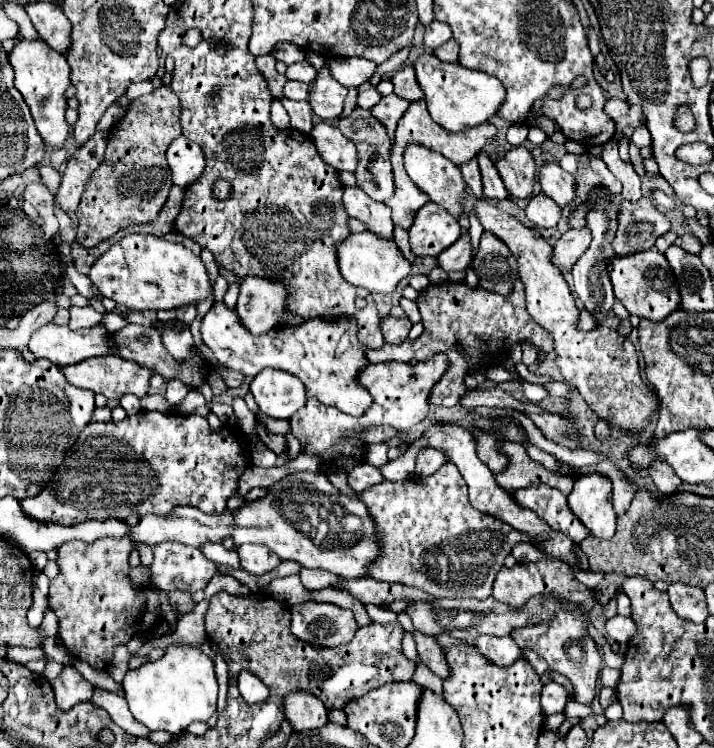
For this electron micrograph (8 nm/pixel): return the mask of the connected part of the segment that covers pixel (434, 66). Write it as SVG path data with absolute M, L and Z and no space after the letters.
M424 53L414 63L416 79L422 85L426 93L426 105L432 119L444 127L446 131L466 131L470 127L476 127L484 121L490 121L500 105L504 103L504 85L500 79L486 75L482 71L464 69L460 63L444 63L434 57L434 53Z

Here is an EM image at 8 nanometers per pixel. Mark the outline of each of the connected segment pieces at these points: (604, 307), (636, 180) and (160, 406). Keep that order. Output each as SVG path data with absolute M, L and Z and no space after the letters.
M596 201L596 205L592 205L592 209L588 211L588 217L586 217L586 225L592 231L592 243L590 243L588 251L580 257L580 261L576 261L576 265L572 267L574 293L576 293L576 297L580 297L584 301L588 311L598 313L600 323L606 317L606 313L612 309L612 303L614 303L612 283L610 283L606 265L612 257L616 257L616 253L612 249L612 241L614 241L614 235L618 229L618 207L620 205L612 205L612 201Z
M608 141L604 145L604 153L602 153L602 159L606 163L606 167L614 173L614 177L622 183L622 197L628 199L628 201L638 201L642 197L640 193L640 177L638 173L632 169L630 163L624 163L620 157L618 157L618 145L614 141Z
M146 395L140 399L142 401L142 409L148 409L148 411L160 411L160 413L170 413L170 405L164 397L160 395Z

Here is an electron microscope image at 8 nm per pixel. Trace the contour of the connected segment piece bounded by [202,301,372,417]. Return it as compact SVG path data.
M216 301L202 321L202 339L224 367L240 371L242 375L254 377L266 367L282 369L304 383L308 397L316 397L326 407L336 407L352 417L364 415L372 405L372 395L360 385L358 377L360 369L370 365L366 357L368 347L360 345L352 317L336 317L336 321L314 317L296 327L276 327L254 337L240 325L240 317L236 317L234 309L228 309L224 301Z

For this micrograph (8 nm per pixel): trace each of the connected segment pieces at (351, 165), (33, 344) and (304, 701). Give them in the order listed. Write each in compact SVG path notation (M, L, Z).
M320 121L318 125L314 125L312 133L310 133L320 157L334 167L336 171L354 171L358 157L356 157L356 147L352 145L352 141L348 141L338 127L330 125L328 121Z
M50 323L50 325L40 327L36 333L32 333L32 339L28 343L28 349L38 359L48 359L48 361L52 361L56 365L72 365L72 363L78 363L82 359L116 353L116 343L112 341L112 335L114 333L110 333L104 325L96 325L92 329L72 331L70 327L60 327L60 325Z
M288 693L284 699L284 713L294 731L312 731L328 723L328 709L310 693Z

